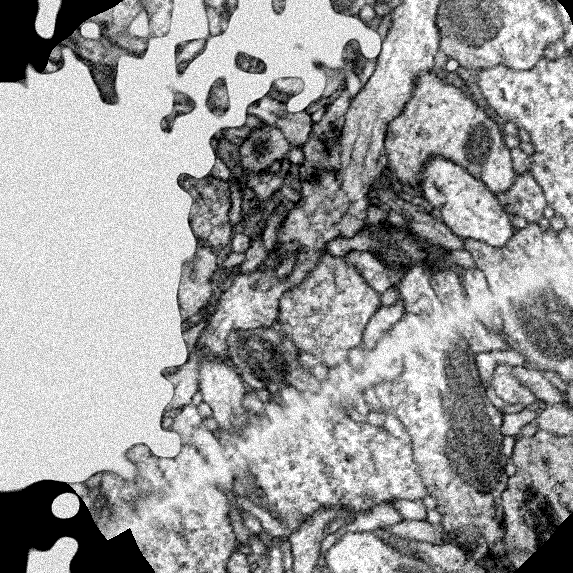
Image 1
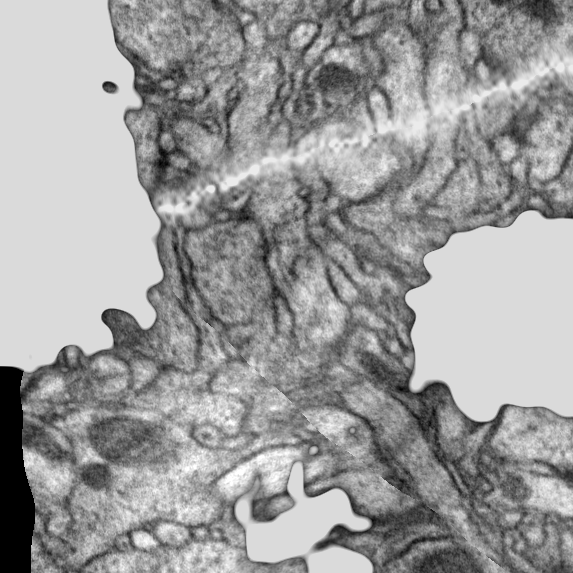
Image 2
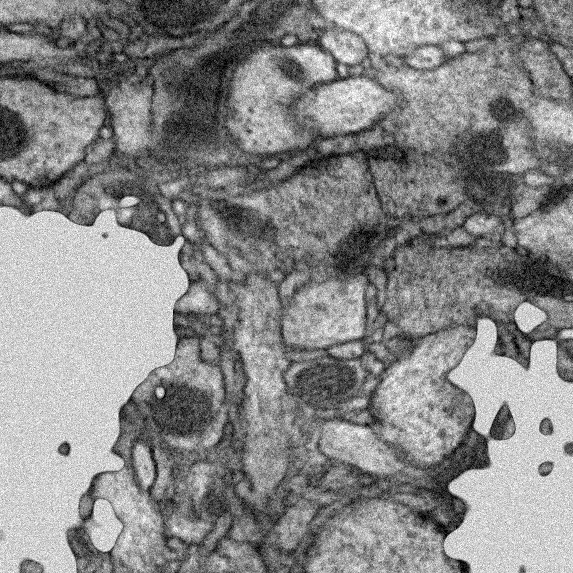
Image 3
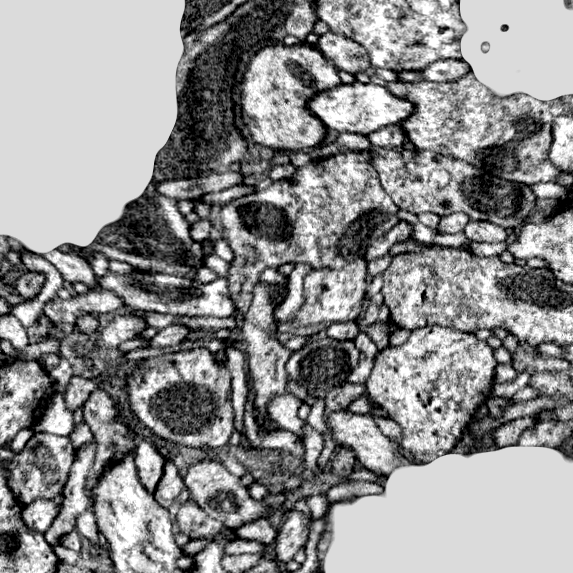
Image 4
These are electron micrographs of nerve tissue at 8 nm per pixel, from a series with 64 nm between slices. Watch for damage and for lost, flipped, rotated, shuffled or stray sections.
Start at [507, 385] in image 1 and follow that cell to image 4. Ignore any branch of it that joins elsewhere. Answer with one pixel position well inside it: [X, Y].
[476, 231]

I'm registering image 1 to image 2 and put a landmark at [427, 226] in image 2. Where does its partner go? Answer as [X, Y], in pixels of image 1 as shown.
[188, 186]

